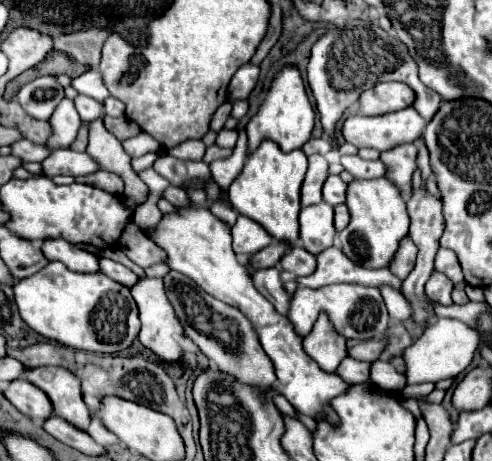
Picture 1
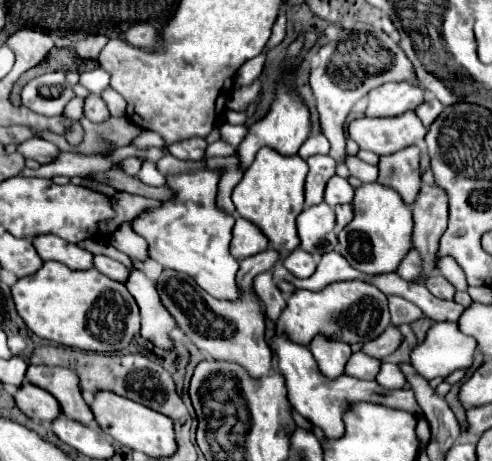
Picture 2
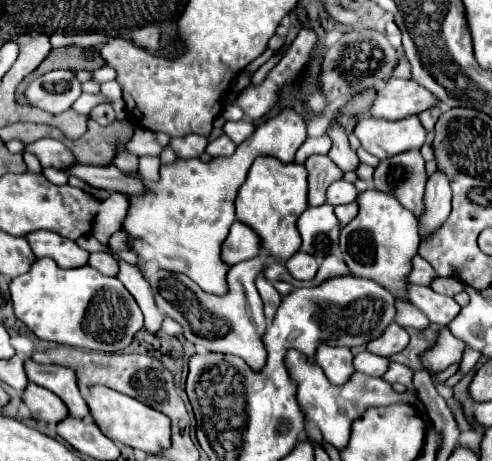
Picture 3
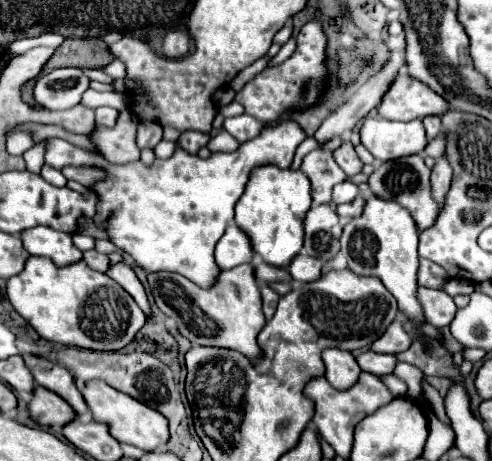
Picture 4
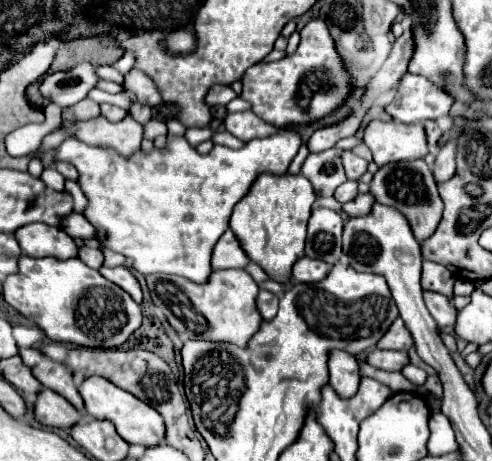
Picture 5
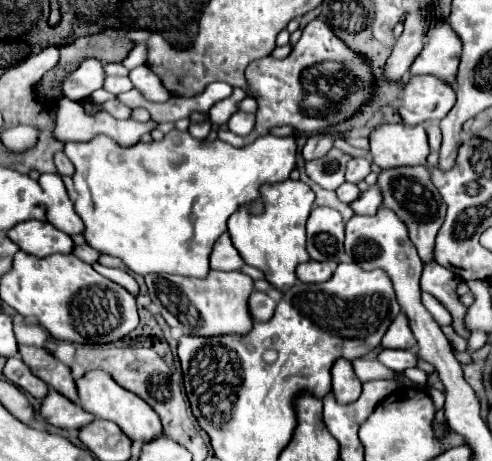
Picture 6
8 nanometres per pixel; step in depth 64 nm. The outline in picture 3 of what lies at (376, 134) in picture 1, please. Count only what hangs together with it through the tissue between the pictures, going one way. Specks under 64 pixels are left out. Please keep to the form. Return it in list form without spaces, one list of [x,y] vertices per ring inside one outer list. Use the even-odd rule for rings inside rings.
[[[418,116],[394,122],[378,118],[362,118],[356,124],[354,134],[362,142],[362,146],[378,160],[396,156],[412,148],[422,148],[422,144],[426,142],[426,130],[420,124]]]

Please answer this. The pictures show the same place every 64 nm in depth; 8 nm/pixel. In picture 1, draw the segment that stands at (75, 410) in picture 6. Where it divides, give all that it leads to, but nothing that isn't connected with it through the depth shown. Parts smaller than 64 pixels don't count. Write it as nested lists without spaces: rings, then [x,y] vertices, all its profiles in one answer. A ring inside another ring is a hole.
[[[14,380],[4,396],[32,420],[46,420],[54,412],[50,398],[28,380]]]

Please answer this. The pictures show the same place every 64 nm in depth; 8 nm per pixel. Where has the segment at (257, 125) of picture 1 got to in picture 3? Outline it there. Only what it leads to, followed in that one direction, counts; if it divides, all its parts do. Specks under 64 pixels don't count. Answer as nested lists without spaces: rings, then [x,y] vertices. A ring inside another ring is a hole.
[[[282,110],[276,118],[262,122],[256,128],[256,132],[236,148],[236,152],[232,156],[218,156],[218,158],[212,158],[210,162],[202,162],[200,158],[188,158],[188,160],[178,158],[172,164],[162,164],[160,166],[160,178],[156,182],[150,182],[150,180],[142,178],[140,172],[126,172],[126,176],[132,176],[132,178],[140,180],[146,188],[142,194],[126,194],[130,206],[128,206],[128,212],[122,220],[122,230],[128,232],[130,250],[136,252],[138,258],[144,260],[144,262],[154,260],[162,270],[186,274],[204,292],[224,294],[228,290],[226,272],[230,270],[230,266],[226,266],[220,260],[220,246],[226,240],[232,222],[236,220],[234,198],[236,198],[240,186],[244,184],[252,162],[258,156],[272,156],[272,158],[278,158],[284,164],[292,162],[296,150],[300,148],[300,144],[304,140],[306,140],[304,118],[300,114],[296,114],[294,110]]]

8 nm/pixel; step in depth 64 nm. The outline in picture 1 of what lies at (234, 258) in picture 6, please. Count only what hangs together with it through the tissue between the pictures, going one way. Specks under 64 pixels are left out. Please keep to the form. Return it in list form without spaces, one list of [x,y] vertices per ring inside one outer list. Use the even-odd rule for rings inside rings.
[[[238,216],[236,224],[232,226],[232,238],[232,248],[236,254],[256,254],[260,252],[260,248],[266,248],[274,242],[272,236],[268,236],[268,232],[260,228],[260,224],[252,222],[246,216]]]

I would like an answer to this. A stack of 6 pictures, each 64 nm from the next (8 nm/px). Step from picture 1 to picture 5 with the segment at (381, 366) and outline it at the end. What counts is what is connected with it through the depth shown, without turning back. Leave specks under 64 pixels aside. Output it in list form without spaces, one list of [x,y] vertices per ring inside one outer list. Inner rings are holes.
[[[408,364],[408,366],[404,366],[402,374],[404,374],[404,376],[406,376],[410,382],[414,382],[416,386],[422,386],[422,384],[426,382],[426,372],[424,372],[422,368],[418,368],[418,366]]]

